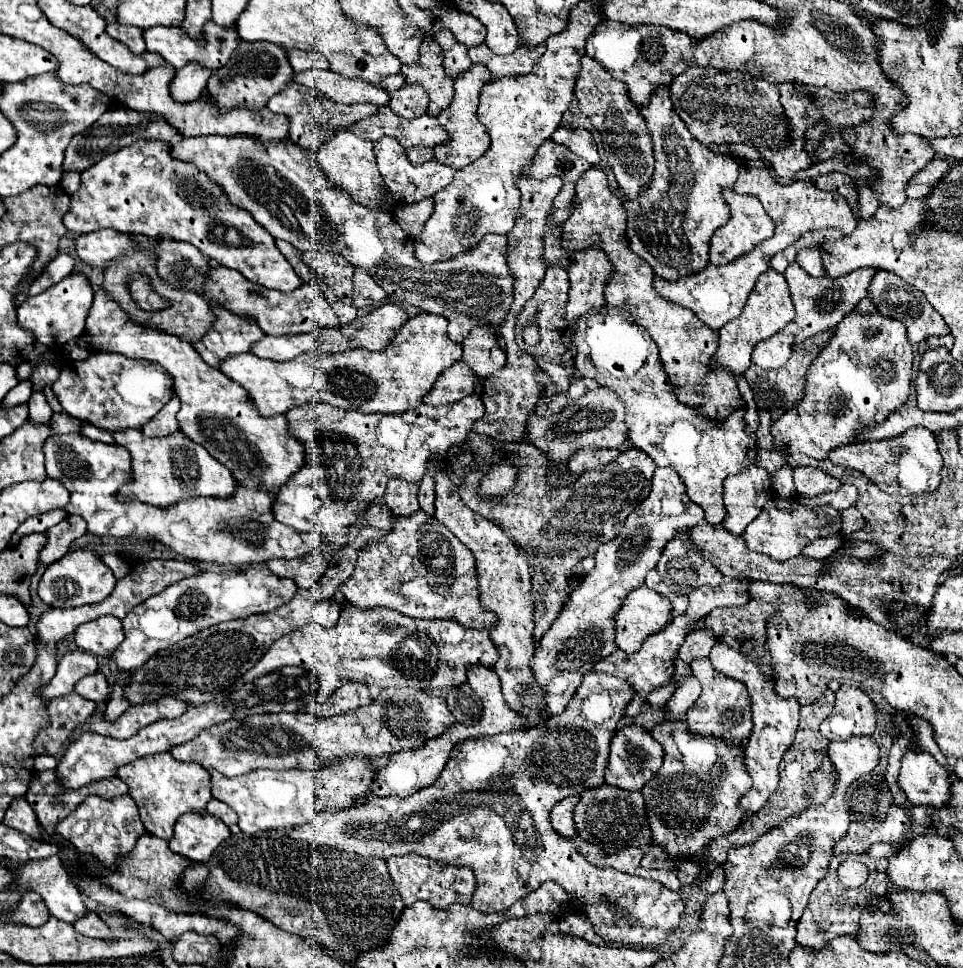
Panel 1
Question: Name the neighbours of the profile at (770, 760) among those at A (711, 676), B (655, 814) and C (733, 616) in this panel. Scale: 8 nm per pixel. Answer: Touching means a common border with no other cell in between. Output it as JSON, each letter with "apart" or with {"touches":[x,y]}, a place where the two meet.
{"A":{"touches":[746,689]},"B":{"touches":[750,777]},"C":{"touches":[732,648]}}

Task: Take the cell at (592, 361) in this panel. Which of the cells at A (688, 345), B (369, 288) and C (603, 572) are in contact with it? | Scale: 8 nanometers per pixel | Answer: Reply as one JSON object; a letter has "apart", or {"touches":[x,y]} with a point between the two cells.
{"A":{"touches":[672,384]},"B":"apart","C":{"touches":[684,489]}}

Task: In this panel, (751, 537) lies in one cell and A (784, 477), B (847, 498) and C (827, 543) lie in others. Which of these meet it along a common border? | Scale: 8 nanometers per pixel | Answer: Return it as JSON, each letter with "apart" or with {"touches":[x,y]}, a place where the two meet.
{"A":{"touches":[784,497]},"B":{"touches":[817,505]},"C":{"touches":[816,538]}}

